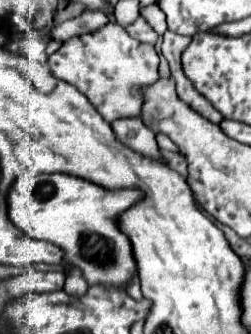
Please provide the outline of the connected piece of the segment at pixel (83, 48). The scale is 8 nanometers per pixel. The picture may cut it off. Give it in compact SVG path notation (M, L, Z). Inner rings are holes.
M107 22L103 28L73 36L61 44L61 48L49 56L49 70L55 78L69 82L83 92L97 112L113 122L117 118L141 116L141 94L139 90L159 78L159 55L153 44L133 40L125 28L115 22Z

